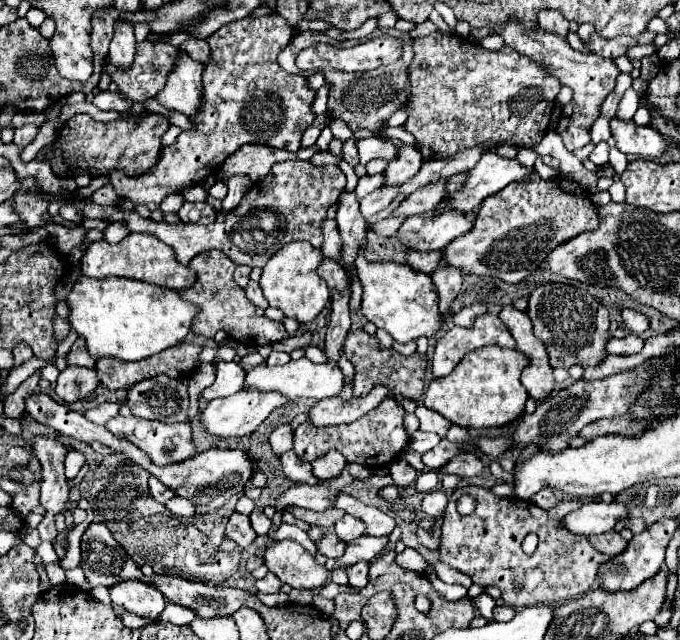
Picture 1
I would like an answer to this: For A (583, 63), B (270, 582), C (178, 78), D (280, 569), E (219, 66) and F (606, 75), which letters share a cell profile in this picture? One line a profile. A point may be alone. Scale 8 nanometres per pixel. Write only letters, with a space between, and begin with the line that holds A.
A F
B
C
D
E

